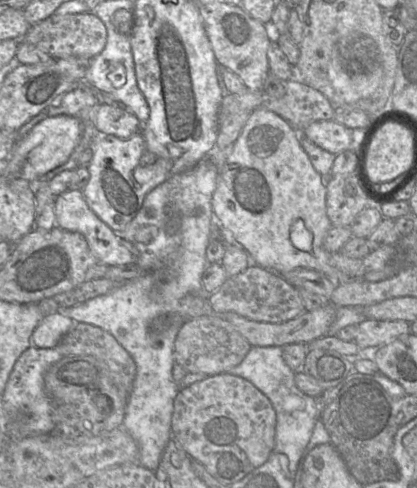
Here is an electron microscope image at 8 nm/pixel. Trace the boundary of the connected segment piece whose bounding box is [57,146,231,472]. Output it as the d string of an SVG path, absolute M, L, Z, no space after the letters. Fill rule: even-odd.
M215 146L215 148L209 153L209 155L204 158L201 162L199 162L194 168L192 168L189 171L183 172L183 173L178 173L169 176L169 178L164 181L162 184L154 188L151 192L149 192L143 202L143 205L137 215L131 220L131 222L127 225L126 229L123 232L116 232L118 236L121 238L127 240L128 242L131 242L134 244L134 246L138 249L139 251L139 257L137 259L137 266L141 268L143 271L147 271L146 273L142 274L140 277L127 281L124 284L122 284L120 287L106 293L103 295L99 295L95 298L92 298L90 300L87 300L83 303L80 303L75 306L71 307L66 307L66 308L59 308L57 312L60 314L71 318L73 321L79 323L88 323L95 325L97 327L100 327L101 329L109 332L112 334L115 339L126 349L126 351L132 356L133 360L136 363L137 367L137 372L136 372L136 377L133 383L133 388L130 393L130 396L128 398L128 403L126 407L126 413L123 421L123 428L133 437L133 439L136 441L139 447L139 456L138 456L138 461L137 463L140 464L141 466L148 468L149 470L152 470L155 472L159 466L161 457L163 455L163 452L170 441L172 439L172 430L171 430L171 422L172 422L172 414L173 414L173 409L174 409L174 400L180 391L179 385L174 381L173 376L172 376L172 370L175 365L175 357L174 357L174 352L175 352L175 340L178 335L178 332L183 325L183 322L180 321L171 321L170 324L168 324L165 329L159 333L155 333L152 331L151 327L157 318L163 318L163 317L172 317L172 316L177 316L178 314L178 304L179 301L186 296L187 294L198 294L201 296L207 296L210 294L207 294L203 285L202 285L202 276L204 274L204 271L206 270L208 266L208 261L206 257L206 249L208 248L209 242L213 239L214 237L214 222L215 217L213 213L213 208L212 208L212 196L216 190L217 183L218 183L218 171L224 166L225 161L227 159L227 156L229 155L231 150L230 148L218 148ZM146 226L154 226L157 228L157 237L151 241L150 243L142 243L137 241L135 238L136 232Z

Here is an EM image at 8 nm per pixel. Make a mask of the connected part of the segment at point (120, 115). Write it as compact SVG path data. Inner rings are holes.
M97 103L88 111L88 119L100 134L128 139L141 133L142 123L123 106Z

